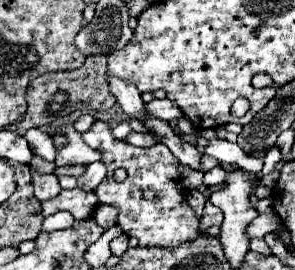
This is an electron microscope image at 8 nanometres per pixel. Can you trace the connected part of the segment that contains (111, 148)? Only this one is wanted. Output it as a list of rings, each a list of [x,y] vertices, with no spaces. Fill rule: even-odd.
[[[95,120],[95,124],[83,134],[83,140],[91,148],[103,150],[101,162],[107,166],[107,176],[97,186],[95,194],[101,204],[111,204],[119,208],[119,226],[127,236],[137,236],[139,244],[147,248],[153,248],[153,246],[175,248],[187,240],[199,238],[199,218],[187,204],[183,204],[183,186],[177,174],[179,160],[171,154],[171,150],[165,144],[155,142],[149,148],[131,146],[127,142],[115,140],[109,124],[101,120]],[[117,168],[127,170],[125,182],[117,182],[113,178],[113,172]],[[147,188],[155,190],[157,194],[151,202],[143,198],[143,190]]]

